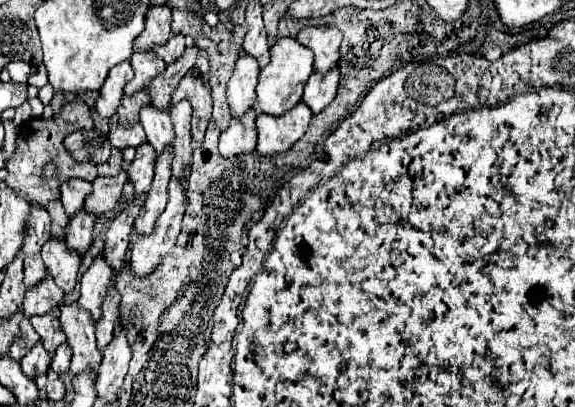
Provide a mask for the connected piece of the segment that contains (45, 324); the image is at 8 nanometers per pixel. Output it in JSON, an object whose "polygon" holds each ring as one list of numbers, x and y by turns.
{"polygon":[[57,312,31,318,31,326,37,330,37,334,39,334,41,340,43,340,45,350,47,350,51,356,53,356,55,350,65,342,65,334,63,334,63,328,61,328,61,324,59,324]]}

